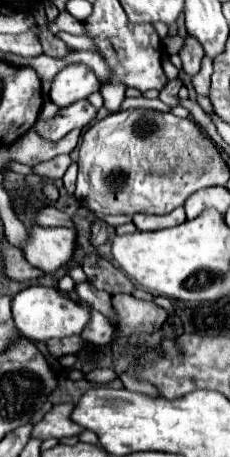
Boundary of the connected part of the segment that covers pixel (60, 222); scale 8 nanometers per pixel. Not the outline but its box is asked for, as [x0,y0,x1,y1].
[33,207,73,227]

